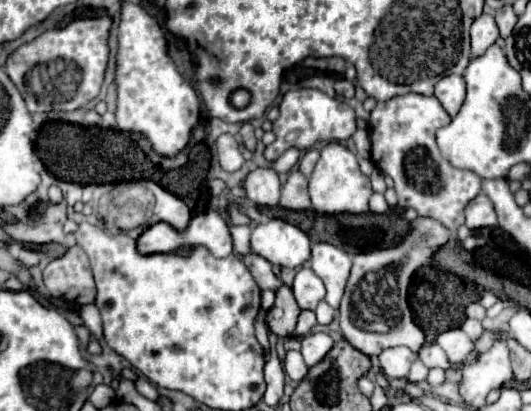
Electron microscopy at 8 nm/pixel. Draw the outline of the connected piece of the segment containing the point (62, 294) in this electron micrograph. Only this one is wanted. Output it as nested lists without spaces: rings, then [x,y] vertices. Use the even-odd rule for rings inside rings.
[[[76,244],[62,258],[52,260],[44,268],[44,284],[54,298],[78,306],[94,302],[94,276],[82,246]]]

